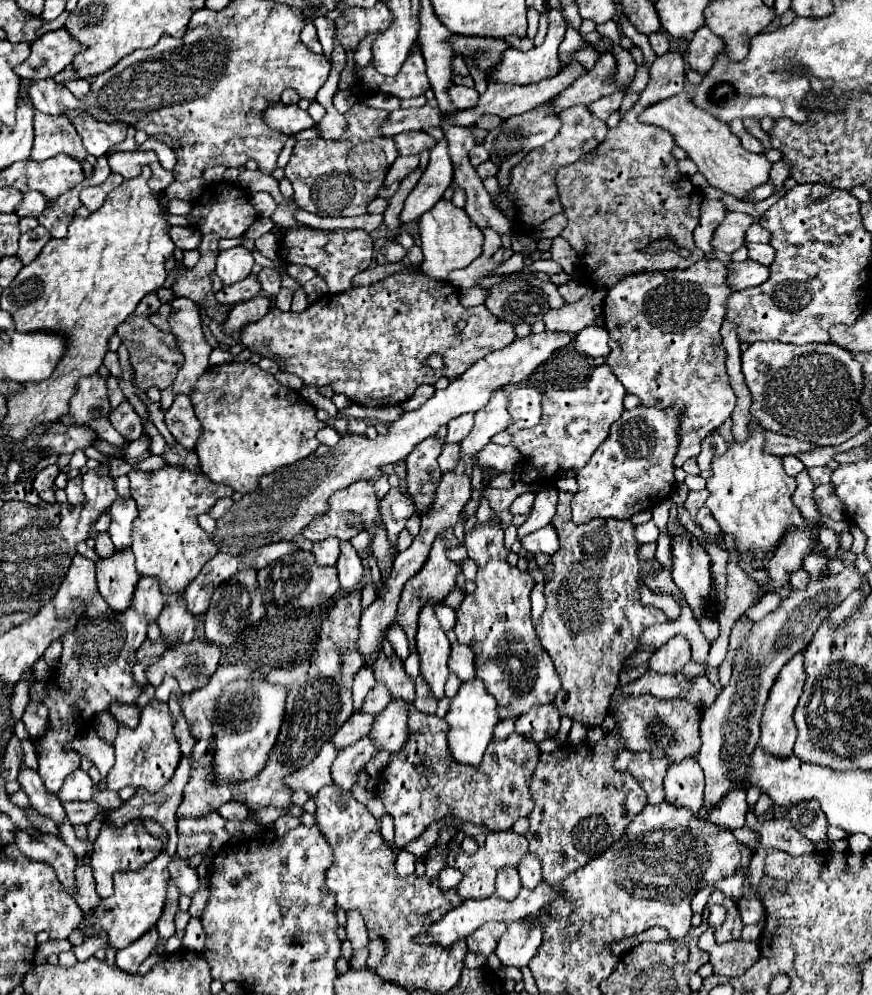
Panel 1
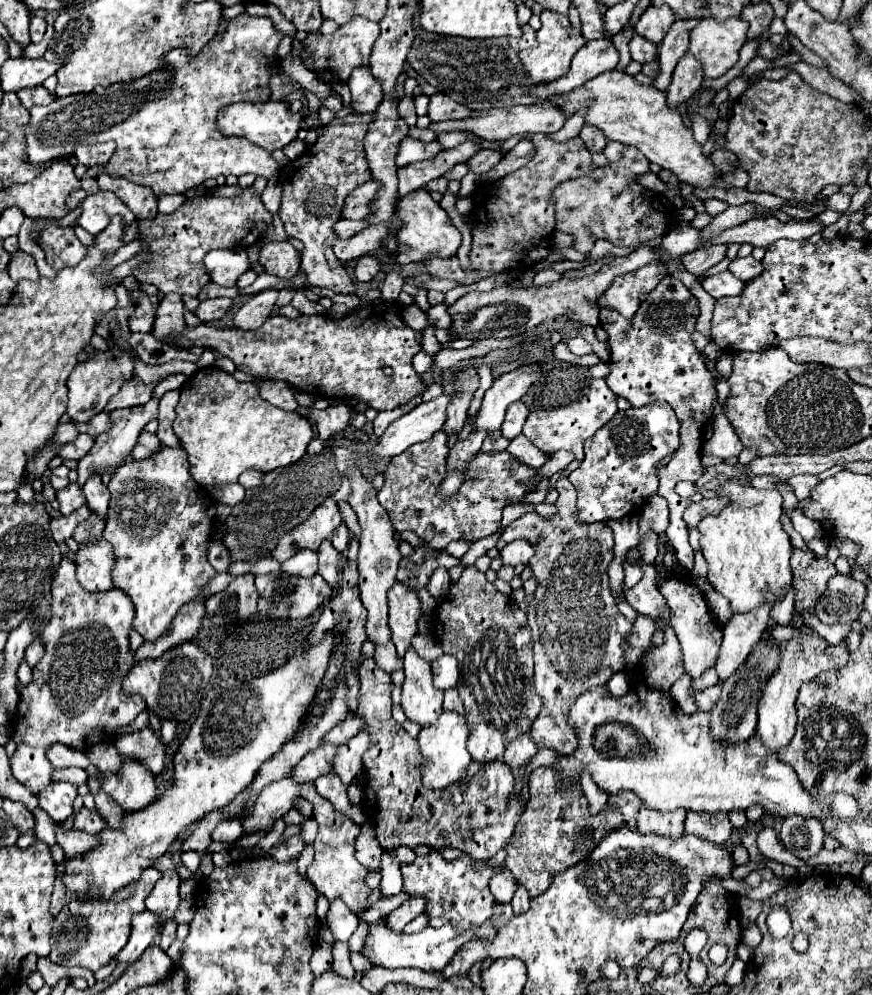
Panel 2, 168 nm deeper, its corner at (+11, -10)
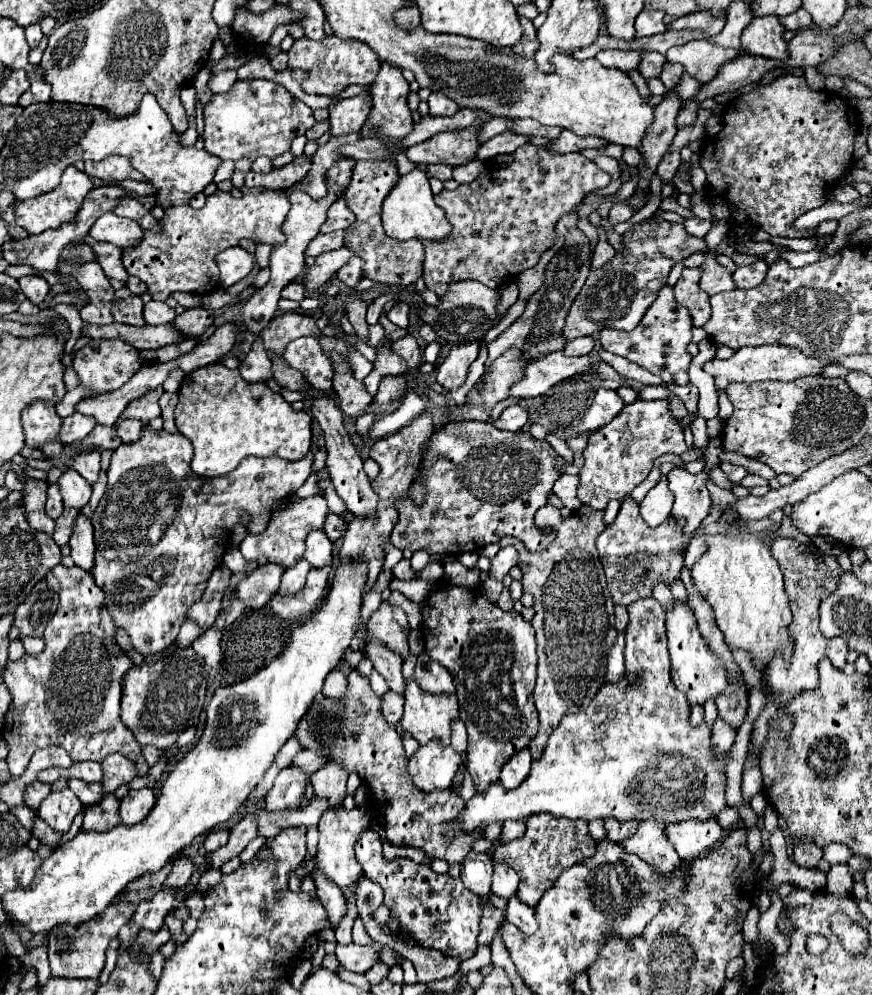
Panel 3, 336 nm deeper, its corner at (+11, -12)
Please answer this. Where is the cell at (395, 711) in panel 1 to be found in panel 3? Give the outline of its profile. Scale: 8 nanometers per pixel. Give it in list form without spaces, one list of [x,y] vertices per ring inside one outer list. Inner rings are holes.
[[[333,760],[327,762],[321,770],[311,774],[311,784],[317,796],[323,796],[329,800],[329,808],[337,808],[343,804],[345,798],[345,784],[347,784],[347,772],[341,768],[341,764],[335,764]]]

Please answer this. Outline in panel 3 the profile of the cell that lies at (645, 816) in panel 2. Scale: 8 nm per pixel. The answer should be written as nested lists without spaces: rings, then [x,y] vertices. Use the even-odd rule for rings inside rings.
[[[657,820],[639,822],[637,832],[631,838],[623,840],[621,846],[627,852],[633,852],[653,864],[657,872],[671,872],[679,862],[673,844],[669,844],[669,838],[665,836],[665,824]]]

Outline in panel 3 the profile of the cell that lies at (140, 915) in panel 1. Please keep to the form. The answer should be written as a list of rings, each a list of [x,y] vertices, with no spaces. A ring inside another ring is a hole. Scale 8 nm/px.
[[[167,864],[161,872],[137,878],[133,884],[129,884],[129,888],[125,888],[125,892],[121,892],[121,896],[117,896],[117,900],[113,900],[113,904],[109,904],[105,914],[95,916],[85,924],[77,924],[77,928],[73,928],[71,924],[61,924],[61,928],[53,928],[47,944],[51,974],[59,978],[97,978],[105,966],[105,950],[109,948],[111,940],[115,940],[119,936],[119,930],[131,920],[137,904],[153,898],[161,890],[163,880],[169,876],[169,872],[171,864]]]

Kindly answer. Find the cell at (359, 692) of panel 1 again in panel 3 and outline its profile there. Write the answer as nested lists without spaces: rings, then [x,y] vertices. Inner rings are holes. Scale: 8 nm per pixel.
[[[333,670],[329,672],[327,680],[325,680],[325,686],[323,686],[323,694],[329,696],[329,698],[337,698],[337,700],[343,700],[345,698],[345,692],[347,692],[347,676],[339,670]]]

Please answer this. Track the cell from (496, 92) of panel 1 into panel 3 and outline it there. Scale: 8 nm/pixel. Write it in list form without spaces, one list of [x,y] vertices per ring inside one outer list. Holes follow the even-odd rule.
[[[603,50],[595,56],[597,62],[601,62],[603,66],[611,66],[611,68],[621,68],[623,72],[629,72],[633,68],[637,68],[641,58],[641,52],[623,52],[623,50]]]

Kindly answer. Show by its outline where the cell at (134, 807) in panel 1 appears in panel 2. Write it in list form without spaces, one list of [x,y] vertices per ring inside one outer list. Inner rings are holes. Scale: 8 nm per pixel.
[[[55,824],[55,836],[57,836],[57,844],[63,848],[65,856],[69,856],[69,858],[75,858],[75,856],[89,852],[89,848],[97,846],[97,842],[99,842],[97,834],[89,836],[89,834],[77,832],[73,828],[63,830],[59,824]]]

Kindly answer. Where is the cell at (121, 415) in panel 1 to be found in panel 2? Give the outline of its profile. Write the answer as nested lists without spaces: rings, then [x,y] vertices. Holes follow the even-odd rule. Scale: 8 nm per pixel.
[[[101,412],[101,414],[95,414],[89,422],[73,422],[79,430],[79,434],[89,434],[89,436],[97,436],[105,430],[109,430],[109,414],[107,412]]]

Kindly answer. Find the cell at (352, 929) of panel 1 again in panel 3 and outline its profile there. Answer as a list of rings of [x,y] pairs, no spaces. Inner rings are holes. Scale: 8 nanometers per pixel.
[[[311,872],[311,876],[315,880],[317,896],[321,898],[323,906],[329,914],[329,922],[333,926],[337,926],[341,922],[341,918],[347,914],[347,902],[345,902],[341,888],[337,888],[337,884],[333,884],[333,880],[329,880],[327,876],[323,876],[319,872]]]

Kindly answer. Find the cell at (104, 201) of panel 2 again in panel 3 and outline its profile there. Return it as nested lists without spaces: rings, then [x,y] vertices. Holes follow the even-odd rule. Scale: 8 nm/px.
[[[109,212],[97,218],[93,228],[89,230],[89,236],[99,242],[111,242],[119,248],[129,248],[143,238],[143,228],[135,220],[127,220],[117,216],[115,212]]]

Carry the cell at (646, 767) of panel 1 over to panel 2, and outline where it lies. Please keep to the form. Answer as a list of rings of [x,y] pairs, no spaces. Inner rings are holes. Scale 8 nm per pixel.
[[[633,792],[617,794],[617,796],[613,796],[613,800],[609,800],[609,806],[617,808],[623,814],[625,826],[635,830],[635,818],[637,818],[637,812],[641,808],[641,800],[637,798],[637,794],[633,794]]]

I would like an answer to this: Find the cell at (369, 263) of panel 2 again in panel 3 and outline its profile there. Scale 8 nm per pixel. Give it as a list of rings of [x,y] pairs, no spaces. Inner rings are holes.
[[[353,256],[341,270],[337,270],[337,278],[349,286],[349,288],[355,288],[361,278],[363,278],[363,260],[359,256]]]

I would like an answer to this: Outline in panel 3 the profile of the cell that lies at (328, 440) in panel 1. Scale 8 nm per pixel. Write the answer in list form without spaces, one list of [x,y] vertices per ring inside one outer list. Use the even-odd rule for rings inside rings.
[[[145,426],[145,434],[137,444],[121,444],[113,452],[111,466],[107,470],[107,490],[101,498],[95,514],[93,514],[93,528],[95,528],[95,568],[93,578],[97,586],[101,586],[107,594],[107,608],[113,616],[113,622],[123,628],[135,646],[137,652],[143,656],[159,654],[167,646],[171,646],[179,634],[181,622],[187,616],[189,606],[201,598],[207,578],[211,572],[222,563],[222,557],[229,546],[229,536],[239,520],[239,512],[247,510],[251,520],[244,524],[251,534],[260,534],[267,528],[269,522],[269,508],[273,502],[285,498],[289,492],[297,490],[305,478],[311,474],[313,452],[303,456],[301,460],[286,461],[278,457],[259,458],[251,456],[243,460],[229,476],[205,480],[193,474],[191,470],[193,448],[191,440],[183,434],[169,434],[165,430],[153,432]],[[145,574],[149,574],[157,584],[157,590],[147,600],[135,598],[133,590],[145,590]]]

